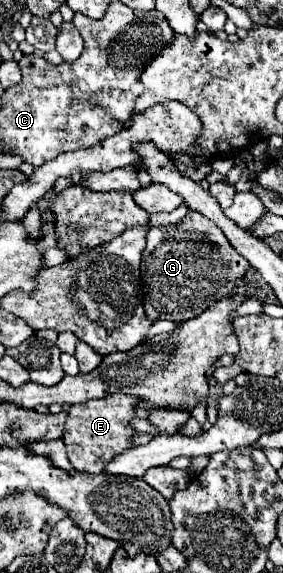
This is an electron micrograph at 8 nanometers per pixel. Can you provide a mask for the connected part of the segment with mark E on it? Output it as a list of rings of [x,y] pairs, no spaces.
[[[110,394],[98,400],[86,400],[82,404],[72,404],[68,408],[68,420],[64,430],[64,444],[68,452],[70,464],[88,474],[100,474],[104,472],[104,466],[108,460],[112,460],[120,450],[126,450],[132,446],[132,434],[134,430],[128,426],[134,418],[138,402],[136,398],[128,398],[126,394]]]

